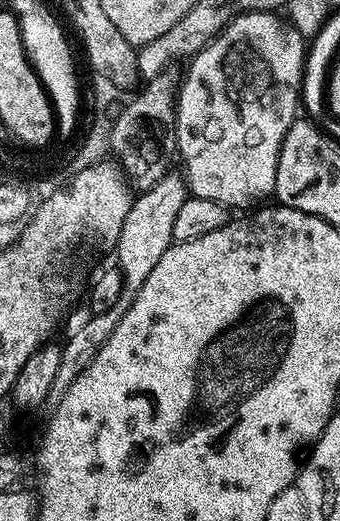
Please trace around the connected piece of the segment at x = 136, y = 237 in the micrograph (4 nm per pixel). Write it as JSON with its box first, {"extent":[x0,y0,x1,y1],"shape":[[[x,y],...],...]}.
{"extent":[57,171,188,390],"shape":[[[167,171],[166,176],[160,178],[160,182],[156,182],[156,186],[139,191],[133,197],[128,218],[124,218],[124,230],[120,230],[120,238],[116,245],[116,253],[118,252],[116,267],[122,272],[124,290],[116,306],[107,313],[100,313],[84,321],[67,340],[64,340],[57,383],[59,389],[65,390],[68,386],[72,386],[72,382],[76,382],[80,374],[84,374],[92,358],[100,354],[100,346],[104,346],[104,342],[112,338],[112,330],[120,326],[120,318],[124,318],[128,306],[132,306],[140,286],[144,286],[148,274],[152,274],[152,269],[156,267],[156,262],[164,258],[164,250],[168,250],[170,245],[175,243],[172,225],[176,222],[176,213],[180,211],[180,206],[184,206],[188,195],[185,179],[177,171],[175,172]]]}

